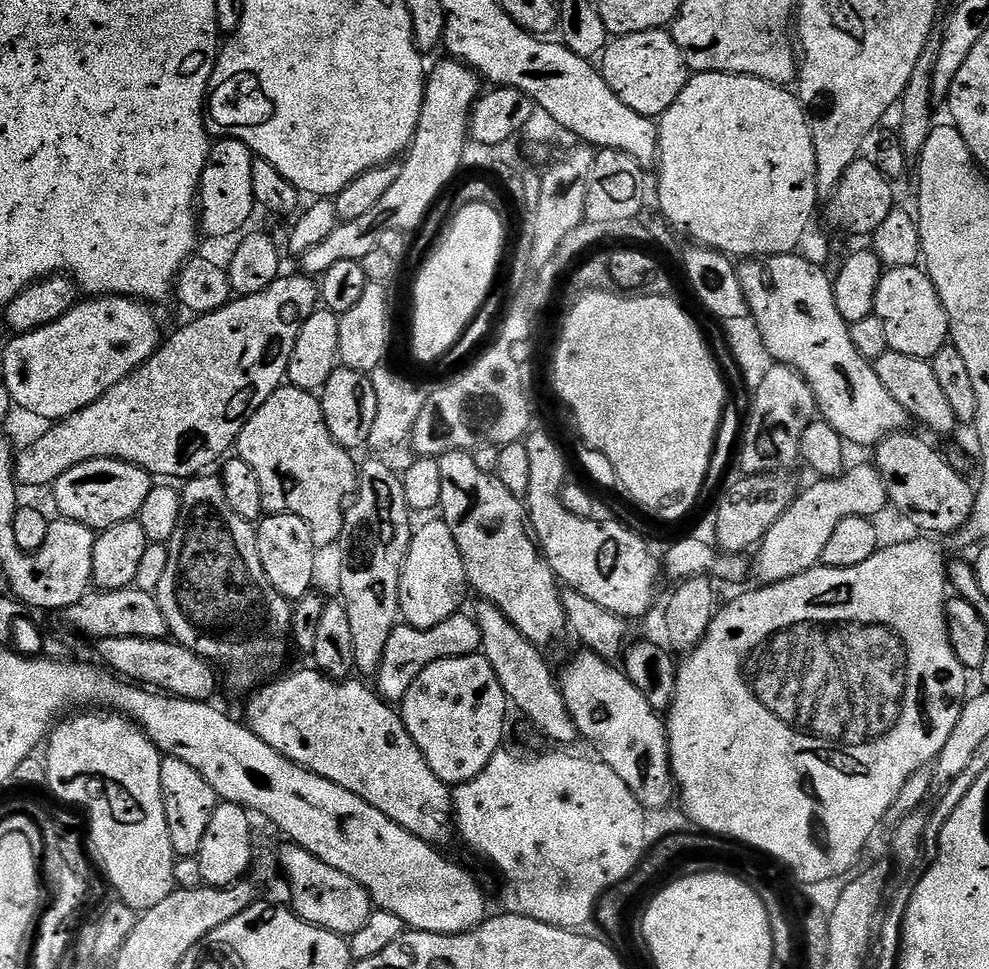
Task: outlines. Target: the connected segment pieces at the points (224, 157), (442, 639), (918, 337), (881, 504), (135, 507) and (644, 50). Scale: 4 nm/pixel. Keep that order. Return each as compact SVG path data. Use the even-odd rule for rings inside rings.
M220 138L215 141L208 149L208 161L206 162L206 166L202 170L202 178L200 179L200 190L198 193L198 228L201 233L204 232L208 236L213 236L216 240L224 240L227 236L232 236L236 231L239 230L240 227L243 226L244 223L247 222L248 219L252 216L252 211L257 211L258 205L256 203L256 199L254 198L254 181L252 177L252 161L254 159L254 154L248 149L245 144L242 142L238 142L237 140L229 140L227 138Z
M464 612L456 613L446 621L430 628L414 628L405 623L399 623L391 631L390 639L386 642L385 653L379 670L374 677L377 693L391 703L403 701L405 692L413 684L414 678L436 661L446 658L458 658L477 655L481 651L481 636L479 626L475 619L465 615Z
M923 267L887 269L878 282L874 315L882 318L889 349L898 354L930 362L949 343L946 306L942 306L942 298Z
M871 463L856 464L851 468L852 465L839 476L817 479L817 484L810 485L805 492L803 489L782 518L770 526L754 552L754 576L760 579L757 581L761 585L777 584L817 567L822 550L826 550L826 542L830 534L834 534L838 522L859 516L871 518L878 514L878 510L889 507L886 486L879 470Z
M87 460L62 474L56 483L51 485L50 493L56 499L56 508L65 520L82 522L93 530L103 530L110 526L118 526L127 520L137 519L142 510L142 502L146 502L150 490L154 487L153 477L144 468L127 464L121 460Z
M659 28L609 39L602 57L602 71L610 90L618 94L630 110L653 118L663 116L690 79L690 69L684 63L671 31Z

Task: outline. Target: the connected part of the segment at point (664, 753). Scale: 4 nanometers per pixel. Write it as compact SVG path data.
M580 650L561 672L559 670L558 685L574 726L583 739L592 743L600 763L610 766L610 770L630 786L634 798L638 798L644 808L667 809L664 807L678 796L668 753L668 730L661 713L646 702L646 694L642 694L615 663L587 650Z

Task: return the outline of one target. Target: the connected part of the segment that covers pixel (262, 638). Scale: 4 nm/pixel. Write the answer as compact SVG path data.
M201 474L189 479L185 484L188 485L182 488L180 492L180 517L178 518L178 526L167 542L168 561L166 562L166 570L162 574L162 582L158 582L154 595L158 606L162 610L162 618L166 618L168 636L175 643L186 646L186 650L198 654L202 659L219 666L221 669L224 667L228 671L229 686L236 692L248 694L261 687L265 682L271 681L273 678L281 675L282 669L280 667L283 666L284 659L288 656L288 644L290 648L293 605L285 596L278 594L278 590L274 590L270 578L266 578L266 570L262 570L262 558L258 558L256 529L249 521L238 518L238 514L234 514L234 510L230 510L230 506L226 502L226 490L222 486L219 475Z

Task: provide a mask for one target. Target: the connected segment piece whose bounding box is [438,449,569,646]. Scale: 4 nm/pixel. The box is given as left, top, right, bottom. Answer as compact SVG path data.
M467 449L448 451L438 458L438 462L442 475L442 498L438 512L446 526L450 526L454 542L458 542L469 589L475 595L477 592L481 601L493 603L532 644L545 646L554 643L563 632L569 631L568 619L560 601L562 588L532 535L525 501L511 494L495 473L480 470L475 455Z

